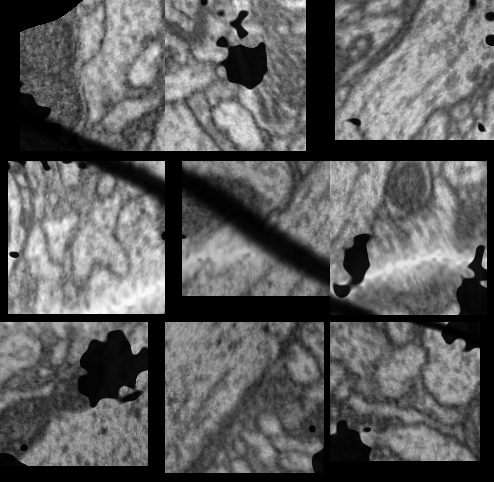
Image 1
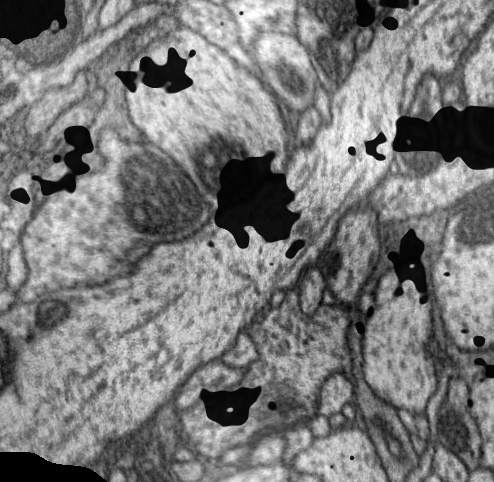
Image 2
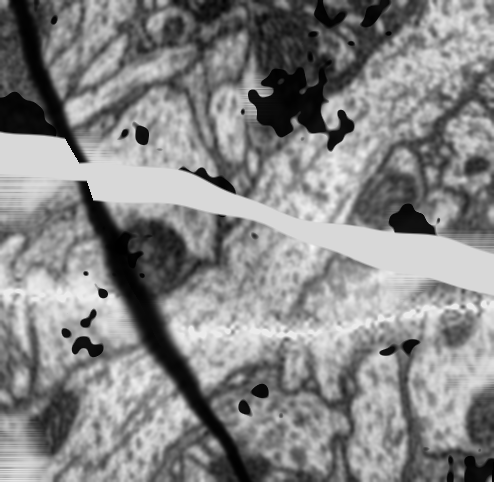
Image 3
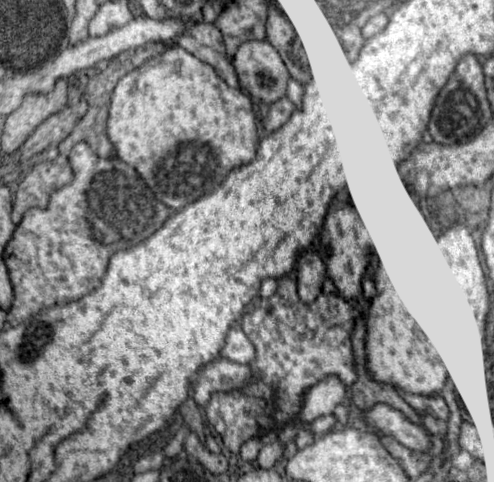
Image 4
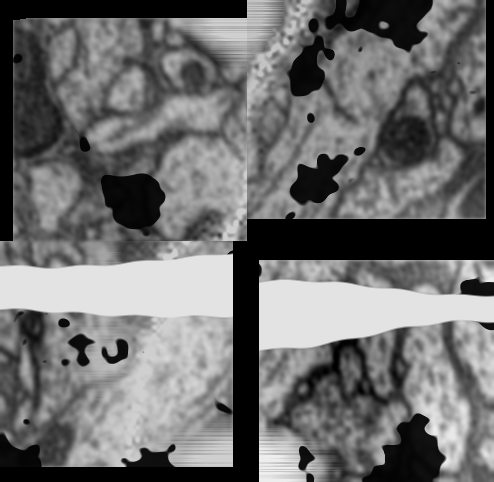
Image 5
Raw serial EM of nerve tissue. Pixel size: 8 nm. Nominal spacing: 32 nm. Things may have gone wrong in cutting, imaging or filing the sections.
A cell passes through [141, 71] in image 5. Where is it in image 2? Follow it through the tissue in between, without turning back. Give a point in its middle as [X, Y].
[116, 6]

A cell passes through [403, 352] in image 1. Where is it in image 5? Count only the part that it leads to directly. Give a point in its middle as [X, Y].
[367, 439]

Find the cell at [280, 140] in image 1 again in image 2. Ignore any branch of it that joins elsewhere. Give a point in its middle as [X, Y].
[323, 101]

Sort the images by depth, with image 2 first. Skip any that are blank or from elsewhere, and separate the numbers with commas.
2, 4, 3, 5, 1

